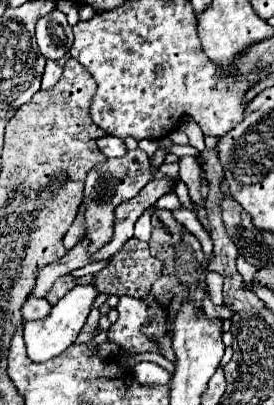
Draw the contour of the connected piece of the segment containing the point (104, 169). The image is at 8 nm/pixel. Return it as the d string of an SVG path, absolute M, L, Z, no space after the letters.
M135 149L127 151L123 159L105 159L99 165L95 165L85 179L85 195L83 195L83 215L85 215L85 231L89 245L87 251L93 255L103 245L107 245L113 237L113 223L115 223L115 207L123 201L129 201L135 197L147 183L151 181L151 165L145 151Z

